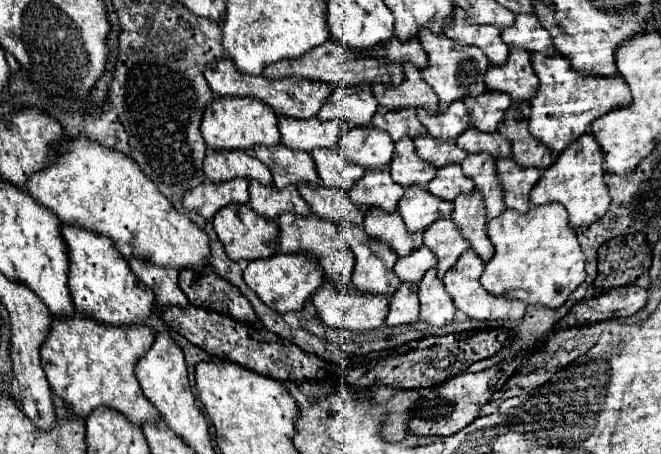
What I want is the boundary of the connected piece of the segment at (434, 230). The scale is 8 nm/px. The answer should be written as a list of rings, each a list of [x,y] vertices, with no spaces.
[[[446,218],[434,222],[430,228],[424,230],[424,246],[436,254],[438,278],[444,278],[446,270],[450,270],[458,262],[458,258],[470,244],[460,236],[456,224]]]

